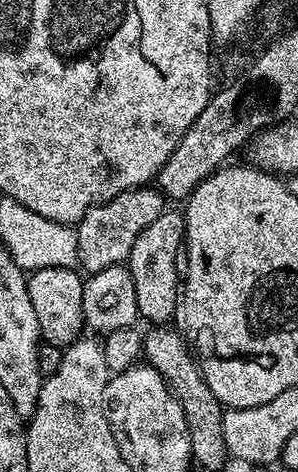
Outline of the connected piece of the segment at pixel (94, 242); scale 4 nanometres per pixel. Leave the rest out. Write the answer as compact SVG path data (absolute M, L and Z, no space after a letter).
M151 185L135 187L109 201L98 203L96 207L91 207L85 213L85 217L79 220L75 232L78 266L84 272L94 273L109 269L110 266L126 264L130 260L137 237L141 237L141 233L145 233L145 229L149 229L149 225L153 225L153 221L157 221L157 217L161 217L164 210L163 192Z

